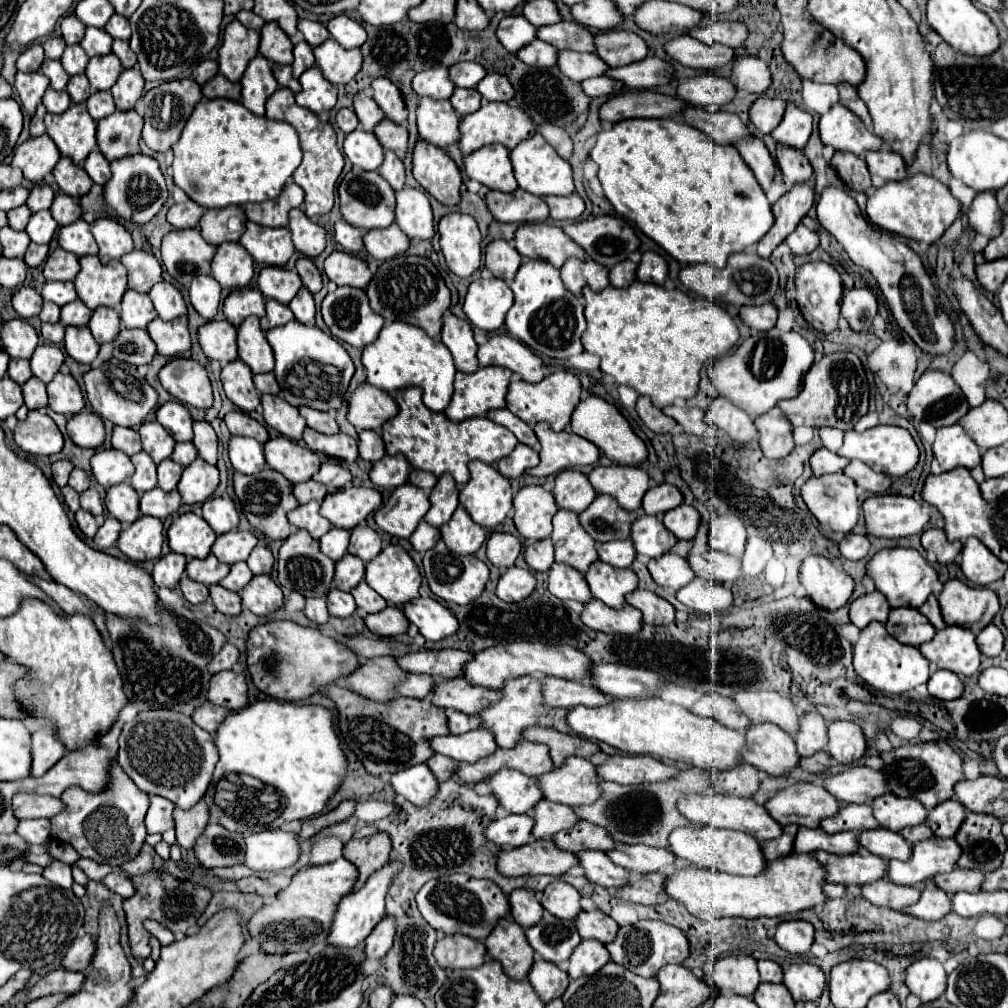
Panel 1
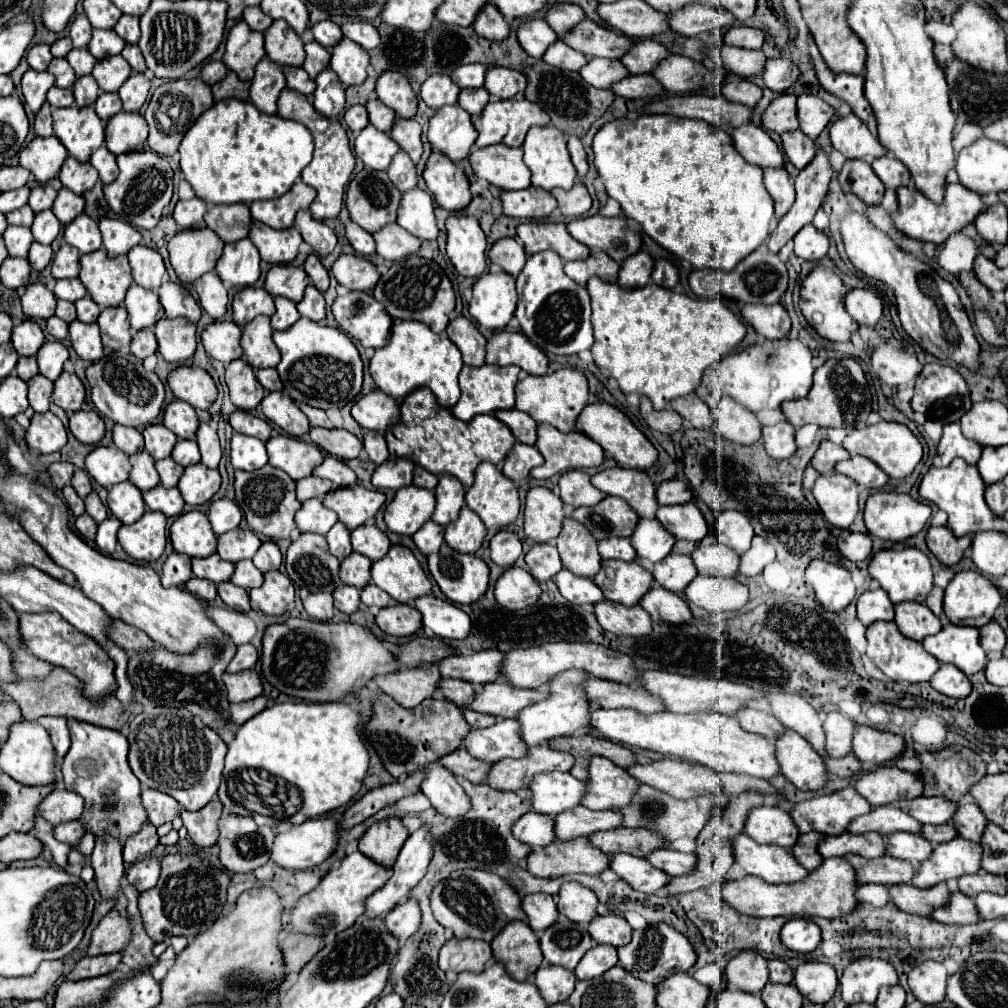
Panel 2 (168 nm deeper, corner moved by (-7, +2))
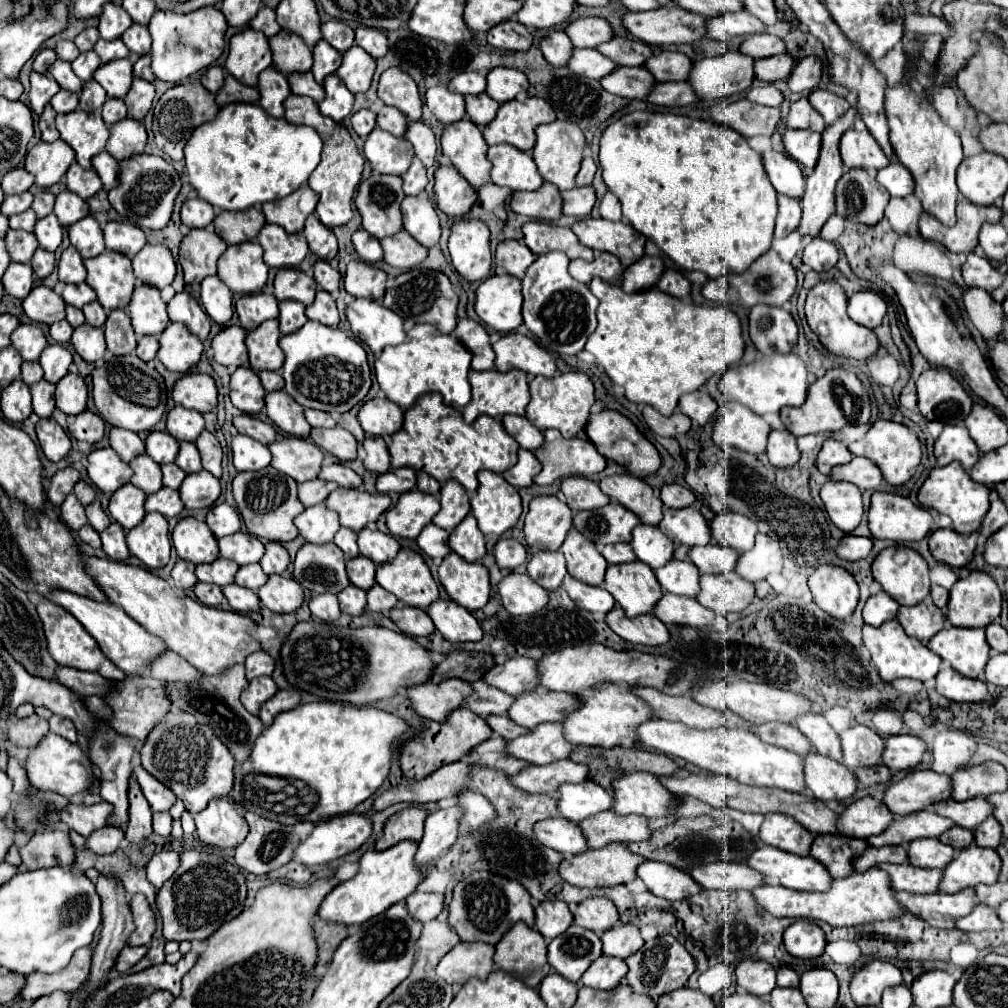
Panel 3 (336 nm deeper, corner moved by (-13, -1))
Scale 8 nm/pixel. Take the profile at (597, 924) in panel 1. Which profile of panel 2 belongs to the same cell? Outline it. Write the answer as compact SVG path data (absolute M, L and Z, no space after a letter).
M608 914L608 916L596 916L590 922L588 932L590 932L594 942L598 942L598 944L612 944L612 946L620 948L620 946L630 942L632 928L630 928L630 924L622 916Z

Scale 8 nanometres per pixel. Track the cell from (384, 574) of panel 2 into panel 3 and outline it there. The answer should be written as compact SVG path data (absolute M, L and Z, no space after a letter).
M400 549L392 561L378 565L376 583L410 607L426 609L438 599L438 585L428 565L420 553L410 549Z

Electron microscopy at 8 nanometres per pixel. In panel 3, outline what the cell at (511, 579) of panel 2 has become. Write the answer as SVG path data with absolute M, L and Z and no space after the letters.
M520 573L506 575L498 583L498 595L510 615L532 615L548 603L548 591Z

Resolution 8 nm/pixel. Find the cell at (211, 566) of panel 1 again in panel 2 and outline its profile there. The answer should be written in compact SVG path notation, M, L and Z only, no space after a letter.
M212 554L208 558L192 558L192 572L196 578L206 578L214 584L220 584L230 580L234 564L222 560L218 554Z

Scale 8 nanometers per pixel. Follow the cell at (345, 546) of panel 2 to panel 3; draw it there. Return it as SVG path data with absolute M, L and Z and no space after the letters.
M340 527L338 533L336 533L336 537L334 537L334 543L344 551L344 557L346 557L346 559L352 559L352 557L358 555L356 537L358 537L356 533L352 533L352 531L344 529L344 527Z

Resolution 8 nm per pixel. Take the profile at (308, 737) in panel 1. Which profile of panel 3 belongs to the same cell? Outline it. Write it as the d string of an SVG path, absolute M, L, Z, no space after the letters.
M330 701L298 705L292 711L280 713L274 719L274 723L268 729L264 729L264 733L258 737L252 749L252 755L244 763L236 765L236 779L238 783L242 783L242 779L248 773L264 773L304 781L306 785L310 785L310 789L318 793L319 799L318 807L314 807L308 814L313 819L304 820L317 823L327 819L326 817L350 813L356 805L366 801L384 783L384 779L390 773L394 747L406 731L408 723L404 719L376 707L356 707L350 703L330 703Z

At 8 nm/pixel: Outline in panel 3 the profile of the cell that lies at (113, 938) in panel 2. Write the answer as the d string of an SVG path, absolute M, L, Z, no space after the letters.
M134 895L132 897L132 915L136 923L136 931L130 935L128 945L148 945L154 931L156 931L156 913L152 911L150 903L146 901L144 895Z

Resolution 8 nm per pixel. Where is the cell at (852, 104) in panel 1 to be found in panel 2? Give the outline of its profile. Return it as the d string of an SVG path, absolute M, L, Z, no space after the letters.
M810 40L810 54L816 66L816 74L820 84L824 86L824 90L828 90L830 94L838 96L840 100L848 102L848 106L852 108L852 112L868 126L870 132L874 132L876 136L876 118L872 114L872 108L864 96L864 76L858 74L834 74L826 68L822 56L818 56L818 48L816 44Z

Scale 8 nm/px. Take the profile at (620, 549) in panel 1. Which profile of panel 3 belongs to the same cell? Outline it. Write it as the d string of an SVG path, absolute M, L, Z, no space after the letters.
M612 543L602 549L602 557L610 565L620 565L620 563L632 563L636 559L630 543Z

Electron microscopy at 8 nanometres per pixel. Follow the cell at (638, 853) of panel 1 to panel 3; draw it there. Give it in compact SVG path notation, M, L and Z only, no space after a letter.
M706 863L696 865L688 871L696 883L704 889L722 889L722 891L752 891L758 885L764 885L764 877L758 871L752 871L742 863Z

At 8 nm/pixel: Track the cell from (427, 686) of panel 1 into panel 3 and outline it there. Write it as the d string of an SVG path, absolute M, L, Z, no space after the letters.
M482 679L472 683L472 687L476 693L466 701L466 705L478 715L486 715L486 717L488 715L506 715L514 703L512 695L508 695L488 683L482 683Z

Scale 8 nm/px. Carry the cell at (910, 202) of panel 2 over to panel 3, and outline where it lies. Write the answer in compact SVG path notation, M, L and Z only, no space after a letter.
M958 201L956 207L958 223L954 227L942 225L928 213L920 217L920 235L928 241L936 241L944 245L950 253L972 253L978 245L978 231L982 223L998 223L1002 219L1002 209L996 205L980 207L970 201Z

